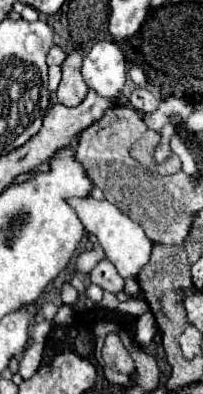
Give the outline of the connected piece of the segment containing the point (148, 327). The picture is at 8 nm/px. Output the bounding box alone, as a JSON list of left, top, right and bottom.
[134,311,156,345]

